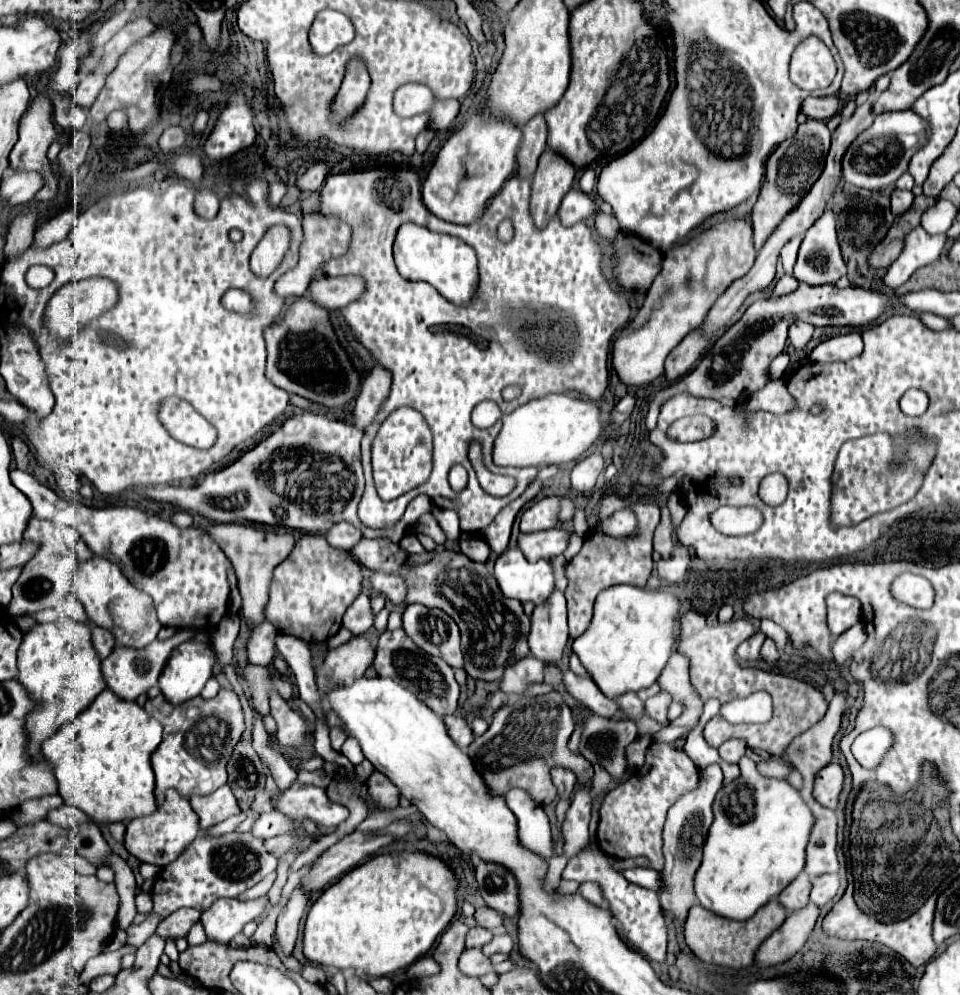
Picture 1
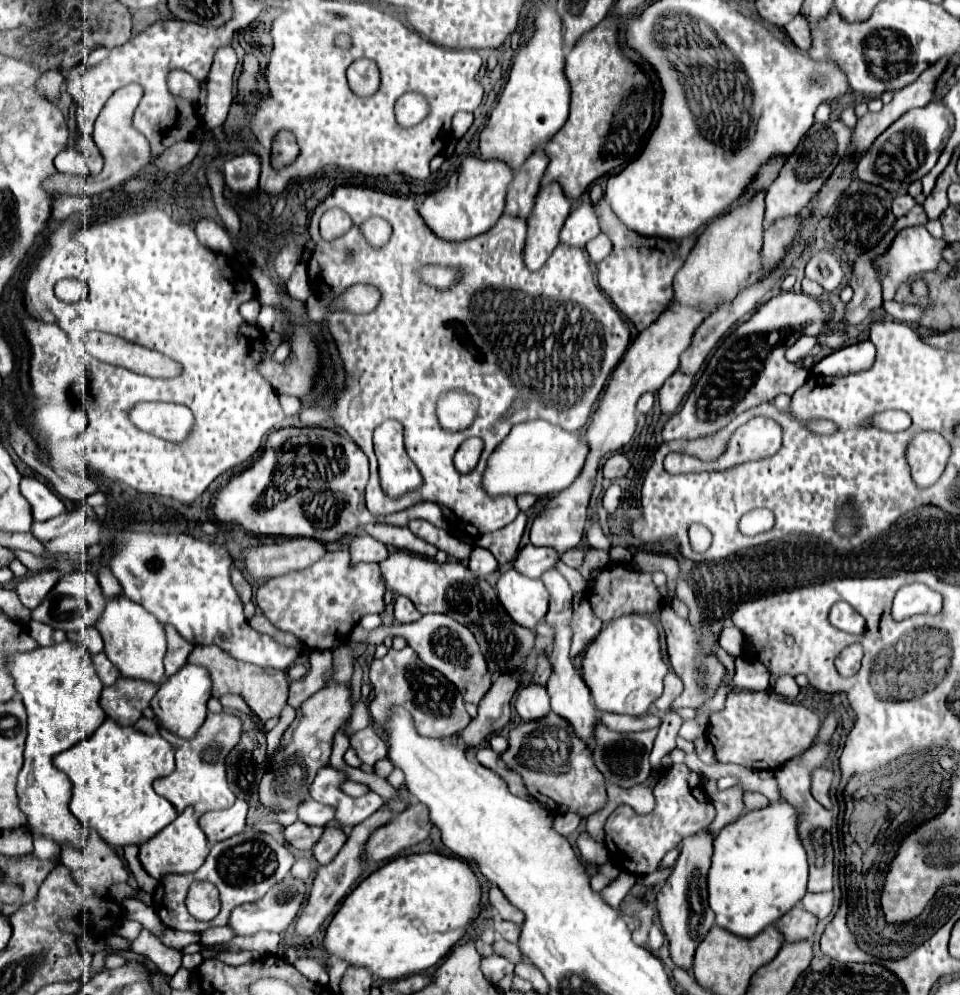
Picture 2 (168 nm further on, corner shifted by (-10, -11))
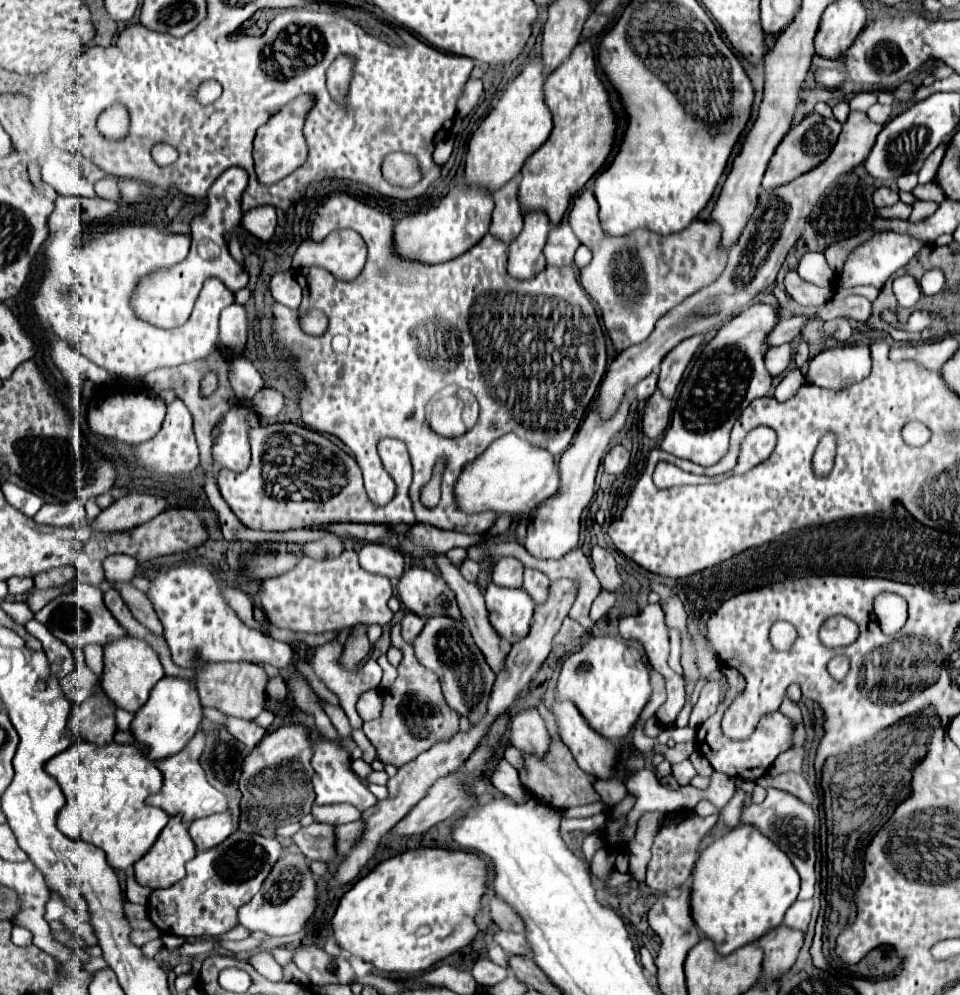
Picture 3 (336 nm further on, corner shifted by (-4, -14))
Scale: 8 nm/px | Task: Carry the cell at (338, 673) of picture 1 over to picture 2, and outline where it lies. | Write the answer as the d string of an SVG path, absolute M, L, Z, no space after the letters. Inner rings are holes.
M329 682L323 690L305 700L295 714L295 720L283 732L279 750L271 756L269 768L259 784L261 806L271 812L297 810L301 802L309 798L309 784L313 782L319 768L329 764L333 734L351 716L351 688Z

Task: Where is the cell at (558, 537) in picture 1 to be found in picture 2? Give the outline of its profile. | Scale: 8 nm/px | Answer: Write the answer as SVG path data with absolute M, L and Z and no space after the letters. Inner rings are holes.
M527 544L525 548L519 550L517 558L513 560L513 568L527 578L541 578L541 574L547 572L547 568L553 568L557 560L559 560L557 552Z

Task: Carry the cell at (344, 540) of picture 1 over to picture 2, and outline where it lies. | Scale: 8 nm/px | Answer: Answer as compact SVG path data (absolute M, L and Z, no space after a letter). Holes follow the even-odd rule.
M355 534L349 552L355 562L383 562L389 556L389 548L369 534Z

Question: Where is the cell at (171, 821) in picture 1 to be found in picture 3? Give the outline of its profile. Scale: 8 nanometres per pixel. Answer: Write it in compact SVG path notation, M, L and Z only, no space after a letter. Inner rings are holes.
M175 815L169 819L167 827L161 831L161 835L157 837L157 841L153 843L153 847L133 865L135 869L135 879L139 885L151 887L151 889L165 889L171 887L173 883L177 883L181 877L185 877L185 863L189 859L193 859L193 855L197 855L195 843L189 837L187 825L181 821L181 815Z

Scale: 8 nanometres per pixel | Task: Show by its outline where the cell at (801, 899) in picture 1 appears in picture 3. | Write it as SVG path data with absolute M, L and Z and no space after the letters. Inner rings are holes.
M779 925L759 939L759 945L765 951L763 959L765 979L777 979L779 975L789 971L789 967L797 959L799 949L803 947L803 937L805 933Z

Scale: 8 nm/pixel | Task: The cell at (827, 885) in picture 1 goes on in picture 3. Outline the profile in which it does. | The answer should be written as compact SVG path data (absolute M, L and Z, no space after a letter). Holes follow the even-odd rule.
M795 901L787 913L785 913L785 925L799 929L799 931L807 931L807 925L811 921L811 909L813 909L813 901Z

